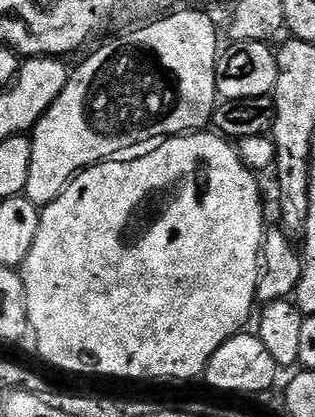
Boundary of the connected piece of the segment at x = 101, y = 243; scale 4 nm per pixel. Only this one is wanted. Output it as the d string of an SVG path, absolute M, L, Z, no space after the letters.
M208 130L169 136L148 151L152 150L137 160L113 158L85 168L64 187L64 193L54 203L43 205L38 238L34 238L34 246L22 266L28 327L31 335L36 335L41 358L64 372L77 372L80 376L117 376L120 380L192 380L207 368L214 350L237 335L251 316L253 319L266 235L264 200L260 197L257 173L244 165L239 151L225 137Z

